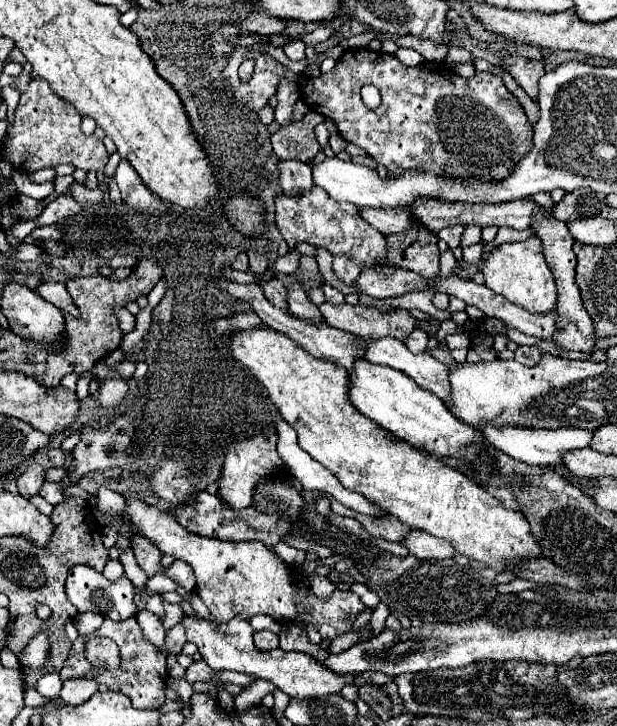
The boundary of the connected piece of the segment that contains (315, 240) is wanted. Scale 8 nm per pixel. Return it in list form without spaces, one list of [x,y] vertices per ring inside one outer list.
[[[313,187],[309,193],[297,199],[279,195],[275,207],[275,223],[289,247],[305,241],[313,247],[325,247],[333,255],[347,253],[361,267],[377,267],[379,259],[385,257],[385,237],[359,215],[359,207],[333,201],[321,187]]]

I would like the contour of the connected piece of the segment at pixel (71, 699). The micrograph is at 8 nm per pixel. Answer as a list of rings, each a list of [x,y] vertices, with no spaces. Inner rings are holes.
[[[81,677],[81,679],[67,679],[63,681],[63,689],[59,697],[67,705],[81,705],[85,703],[93,693],[97,693],[99,683],[93,677]]]

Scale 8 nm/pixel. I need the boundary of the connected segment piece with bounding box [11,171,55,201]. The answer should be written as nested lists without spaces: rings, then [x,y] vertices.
[[[13,171],[13,177],[11,177],[11,179],[15,181],[17,189],[19,189],[23,195],[29,195],[29,197],[33,197],[33,199],[37,199],[37,201],[49,197],[49,195],[55,191],[55,181],[47,181],[47,183],[43,183],[43,185],[41,185],[41,183],[31,183],[29,177],[27,177],[27,173],[23,173],[23,171]]]

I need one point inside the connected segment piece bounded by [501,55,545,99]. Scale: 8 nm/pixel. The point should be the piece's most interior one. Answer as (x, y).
(526, 73)

